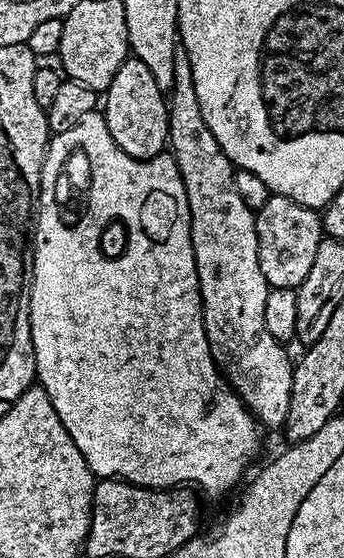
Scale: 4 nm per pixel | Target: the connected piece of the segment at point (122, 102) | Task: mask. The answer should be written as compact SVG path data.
M134 59L124 61L117 75L113 75L110 87L105 90L105 97L107 97L105 120L117 147L121 147L121 151L137 158L138 161L149 161L160 156L169 141L167 135L169 105L159 79L155 76L154 68Z

